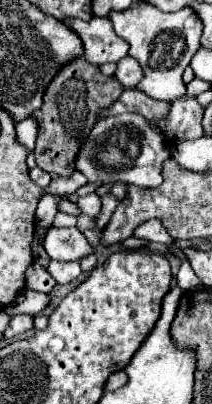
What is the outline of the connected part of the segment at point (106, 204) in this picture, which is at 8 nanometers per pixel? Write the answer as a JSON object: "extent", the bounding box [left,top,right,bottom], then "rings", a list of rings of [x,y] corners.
{"extent":[95,192,119,230],"rings":[[[107,192],[105,196],[101,196],[101,212],[99,212],[99,216],[95,218],[95,224],[97,224],[99,230],[103,230],[103,228],[107,226],[107,222],[109,222],[109,218],[111,218],[113,210],[117,208],[117,204],[119,204],[119,200],[117,200],[111,192]]]}

